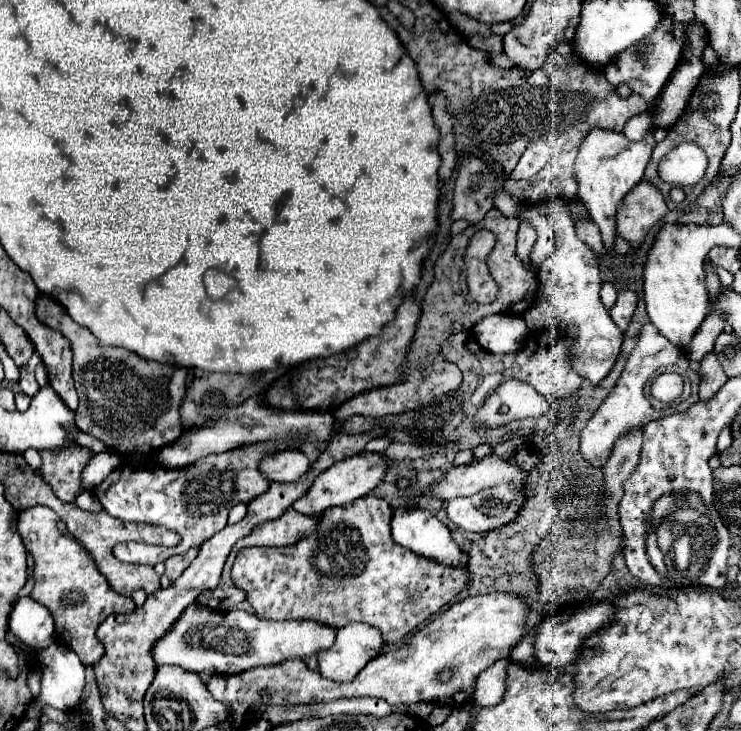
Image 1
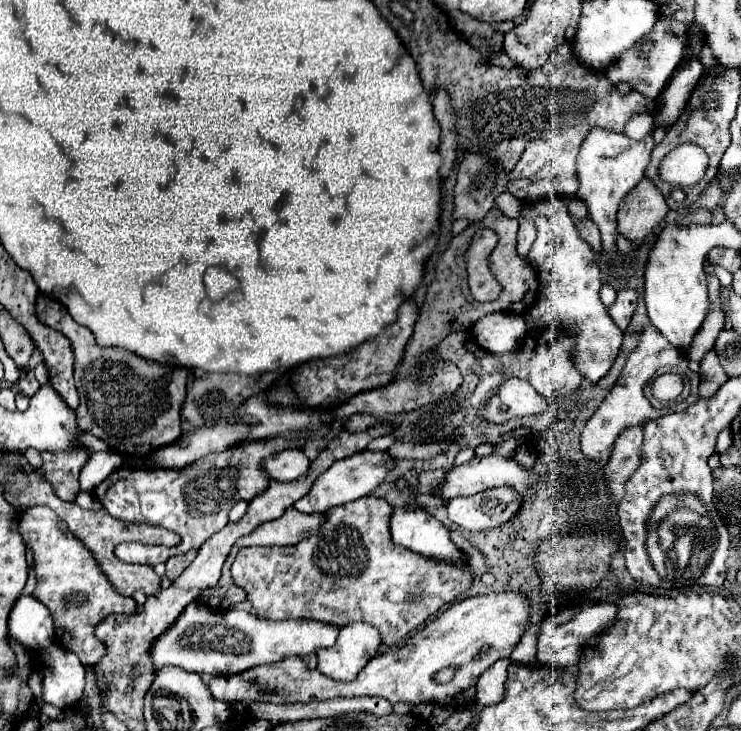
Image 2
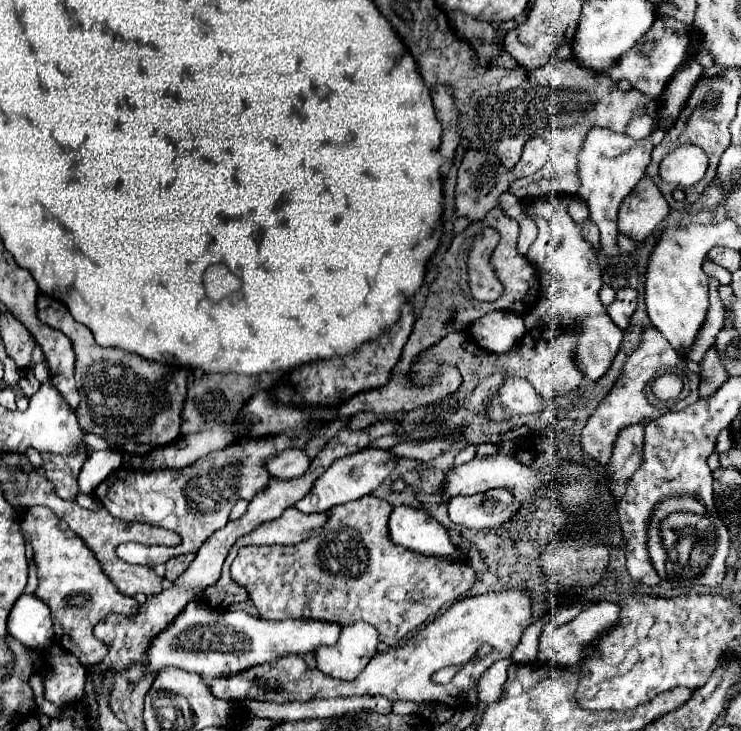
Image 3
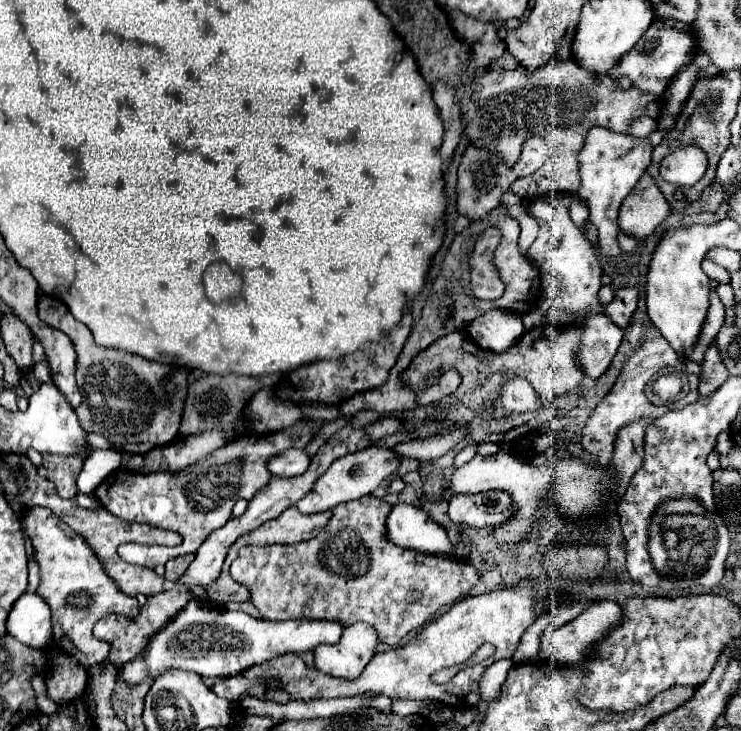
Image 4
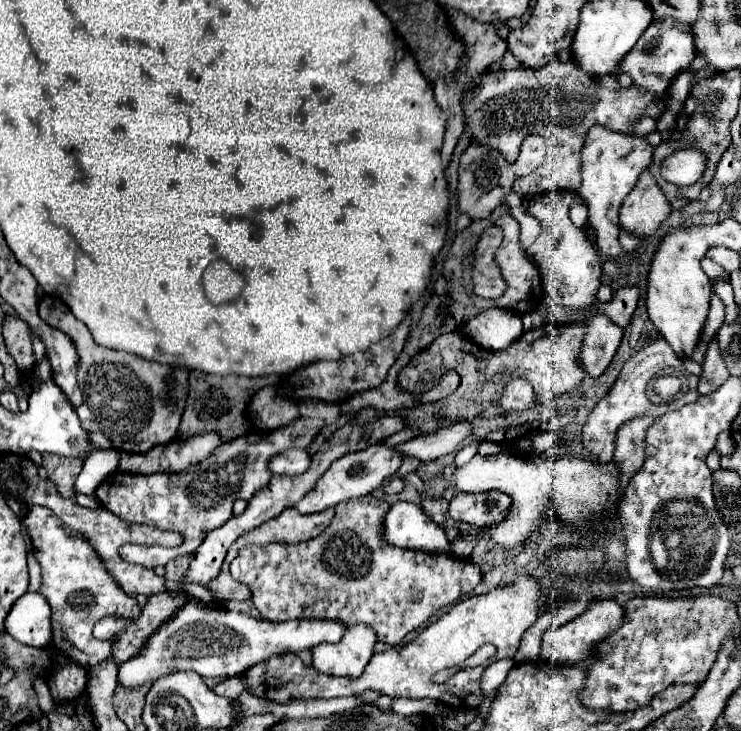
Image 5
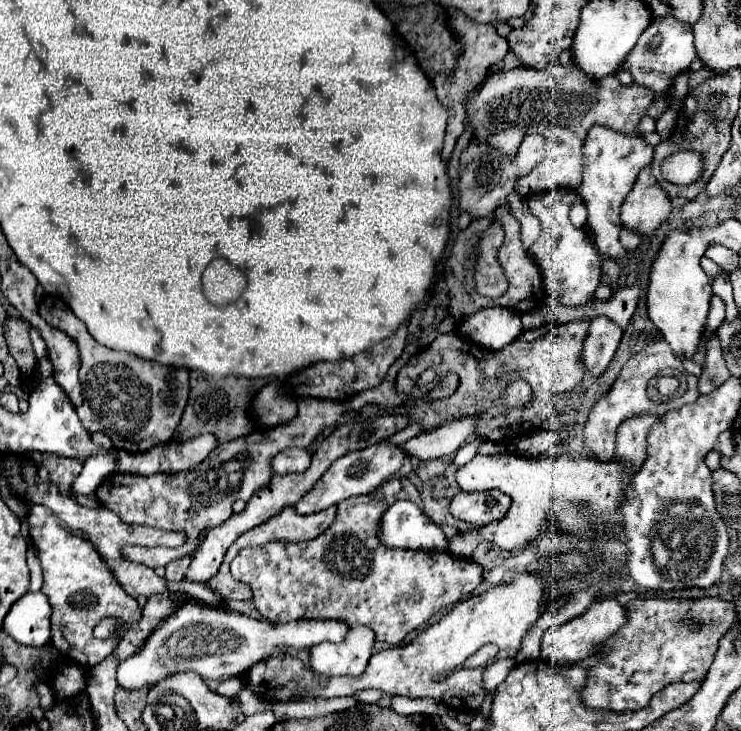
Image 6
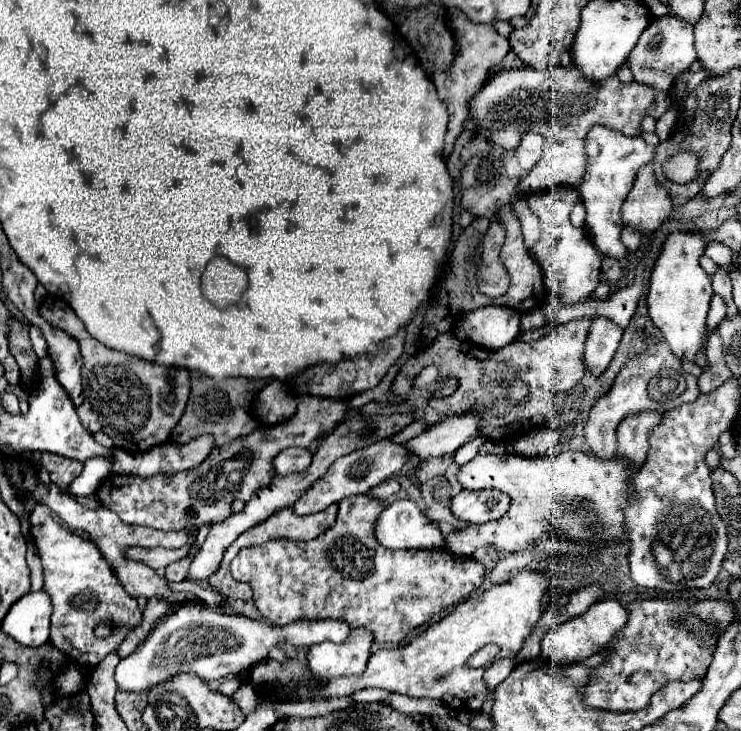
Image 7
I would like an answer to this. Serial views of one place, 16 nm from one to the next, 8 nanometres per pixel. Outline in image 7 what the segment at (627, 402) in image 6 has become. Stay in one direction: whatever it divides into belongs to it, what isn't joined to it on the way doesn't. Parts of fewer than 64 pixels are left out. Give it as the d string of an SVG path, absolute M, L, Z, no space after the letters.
M666 342L654 344L652 348L648 348L646 352L642 352L640 356L630 358L622 366L620 374L616 376L610 392L604 394L594 404L594 408L590 410L590 418L588 418L586 426L584 426L584 436L586 436L586 444L590 446L590 450L598 458L612 458L616 454L616 428L618 428L618 424L624 418L640 414L640 412L658 412L658 414L662 414L662 412L674 408L674 402L654 402L652 398L648 398L648 392L646 392L648 382L654 376L658 376L658 372L662 368L682 368L682 362L672 354L672 350L668 348Z

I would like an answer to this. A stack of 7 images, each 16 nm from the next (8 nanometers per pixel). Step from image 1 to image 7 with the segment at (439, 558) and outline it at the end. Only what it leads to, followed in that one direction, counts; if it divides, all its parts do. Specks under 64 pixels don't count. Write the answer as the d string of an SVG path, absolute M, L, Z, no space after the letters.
M396 500L380 514L376 538L386 548L446 548L440 528L410 500Z

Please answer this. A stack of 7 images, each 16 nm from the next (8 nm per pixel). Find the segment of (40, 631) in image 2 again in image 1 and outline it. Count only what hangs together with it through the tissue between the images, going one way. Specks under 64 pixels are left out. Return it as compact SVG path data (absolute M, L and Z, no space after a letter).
M22 598L18 600L18 604L14 606L12 610L12 620L16 620L14 624L10 624L12 628L12 634L18 636L24 644L28 644L30 648L36 648L36 650L42 650L42 648L48 648L52 642L54 642L54 618L52 614L48 612L48 608L44 608L42 604L36 604L32 598Z

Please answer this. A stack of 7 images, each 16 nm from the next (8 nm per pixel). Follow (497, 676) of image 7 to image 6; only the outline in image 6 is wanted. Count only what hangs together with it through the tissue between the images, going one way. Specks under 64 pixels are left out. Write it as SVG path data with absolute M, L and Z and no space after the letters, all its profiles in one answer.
M504 658L504 660L496 660L492 662L482 676L482 688L486 690L486 694L494 694L498 684L502 684L508 676L508 672L516 666L516 662L512 658Z

